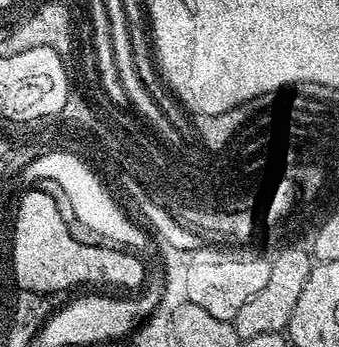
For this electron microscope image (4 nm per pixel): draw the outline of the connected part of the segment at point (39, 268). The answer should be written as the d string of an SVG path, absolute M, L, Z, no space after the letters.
M29 187L25 191L27 195L24 205L21 205L20 224L17 225L17 276L25 286L32 286L34 292L46 294L60 289L69 291L73 289L72 285L85 285L88 281L102 281L105 285L122 285L125 289L136 290L146 280L147 265L141 262L138 254L121 247L108 249L79 243L71 231L67 231L67 223L63 221L63 215L59 213L59 207L51 195L39 187Z

